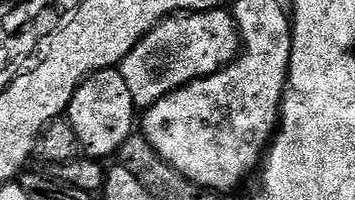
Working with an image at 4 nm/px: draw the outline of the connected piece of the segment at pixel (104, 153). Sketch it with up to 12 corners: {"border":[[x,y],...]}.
{"border":[[121,68],[72,95],[68,119],[83,154],[113,158],[136,133]]}

